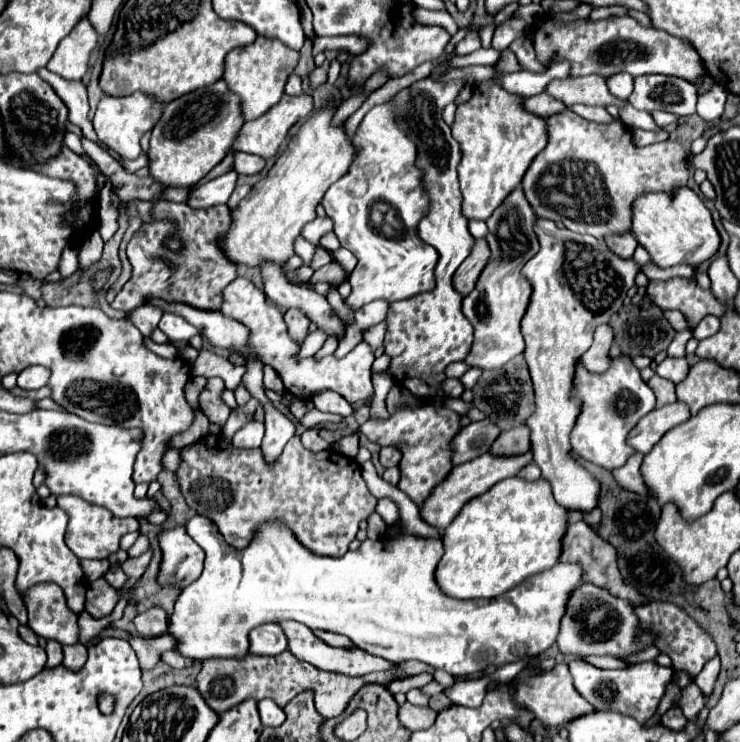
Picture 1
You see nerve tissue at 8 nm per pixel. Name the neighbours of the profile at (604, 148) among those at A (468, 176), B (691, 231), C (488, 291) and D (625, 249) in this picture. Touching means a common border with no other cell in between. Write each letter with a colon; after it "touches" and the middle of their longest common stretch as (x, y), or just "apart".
A: touches (538, 152)
B: touches (649, 193)
C: touches (528, 201)
D: touches (616, 235)

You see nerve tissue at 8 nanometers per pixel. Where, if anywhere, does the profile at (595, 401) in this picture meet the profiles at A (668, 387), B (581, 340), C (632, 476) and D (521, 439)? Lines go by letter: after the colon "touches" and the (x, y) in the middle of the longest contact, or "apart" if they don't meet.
A: touches (653, 392)
B: touches (579, 408)
C: touches (624, 462)
D: apart

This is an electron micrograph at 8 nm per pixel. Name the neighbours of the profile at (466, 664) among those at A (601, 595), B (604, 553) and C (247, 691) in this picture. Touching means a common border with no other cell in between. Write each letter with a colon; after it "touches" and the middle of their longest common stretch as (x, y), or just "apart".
A: touches (564, 613)
B: touches (577, 564)
C: touches (227, 657)

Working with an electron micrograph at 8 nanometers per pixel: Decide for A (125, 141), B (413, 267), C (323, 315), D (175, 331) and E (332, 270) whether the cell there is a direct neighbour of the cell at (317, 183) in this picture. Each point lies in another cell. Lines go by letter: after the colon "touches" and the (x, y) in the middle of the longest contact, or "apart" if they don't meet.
A: apart
B: touches (344, 172)
C: touches (272, 263)
D: apart
E: apart

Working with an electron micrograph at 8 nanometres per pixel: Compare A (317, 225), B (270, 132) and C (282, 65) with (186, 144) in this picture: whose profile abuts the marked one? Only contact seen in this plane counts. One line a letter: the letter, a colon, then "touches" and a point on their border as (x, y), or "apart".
A: apart
B: touches (236, 136)
C: touches (237, 94)

